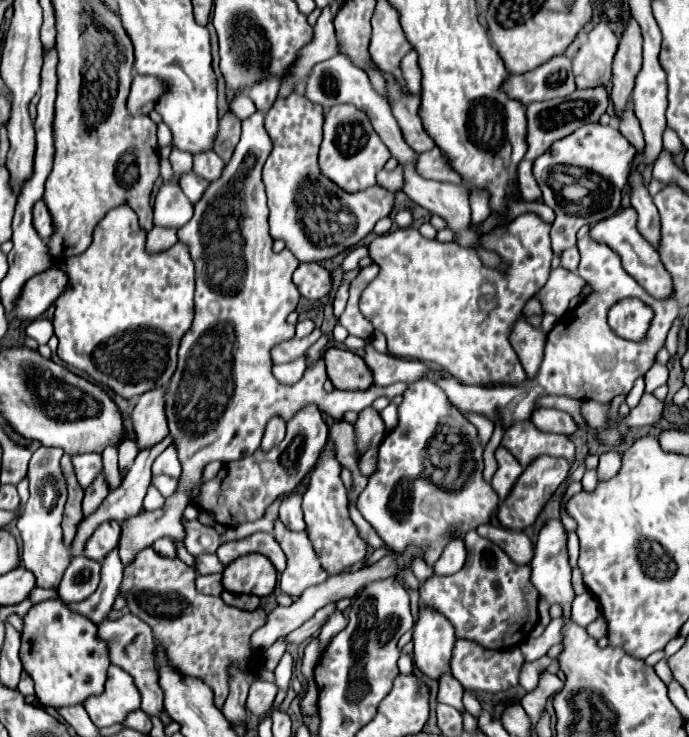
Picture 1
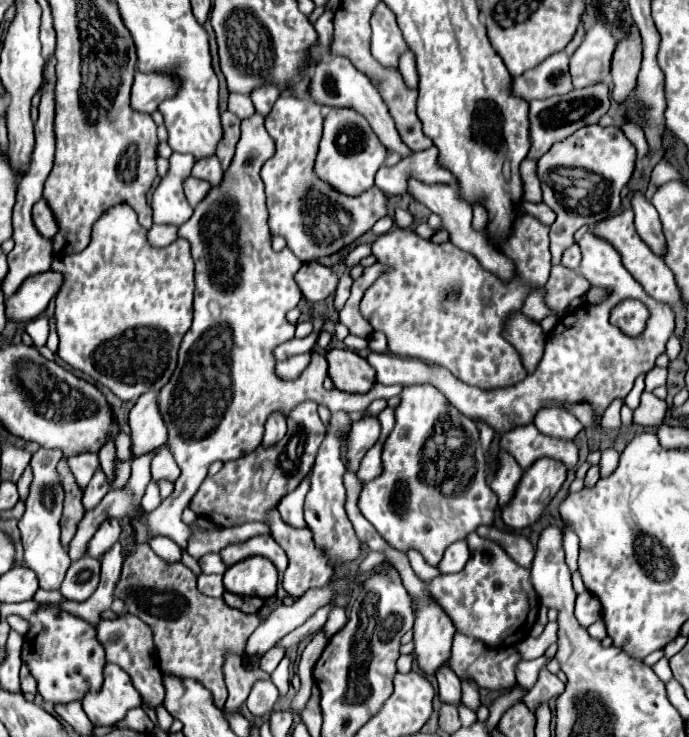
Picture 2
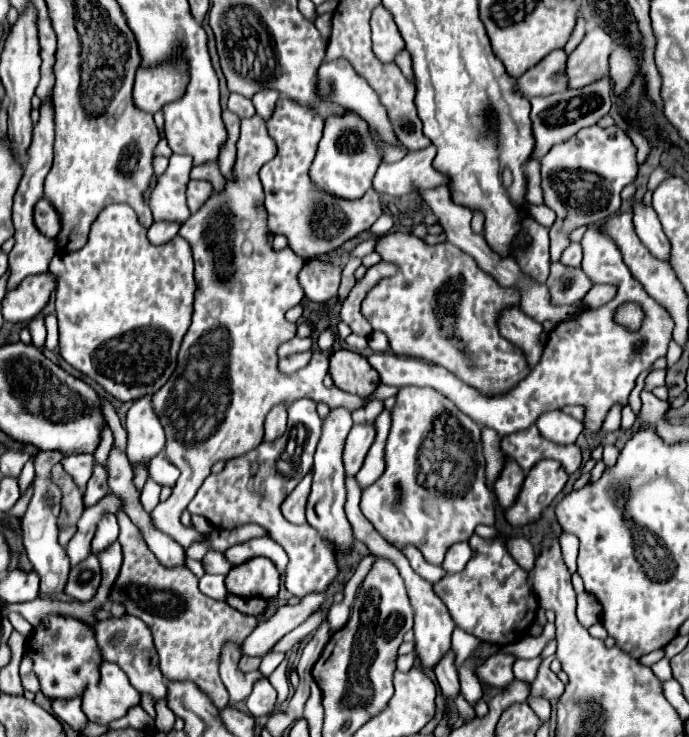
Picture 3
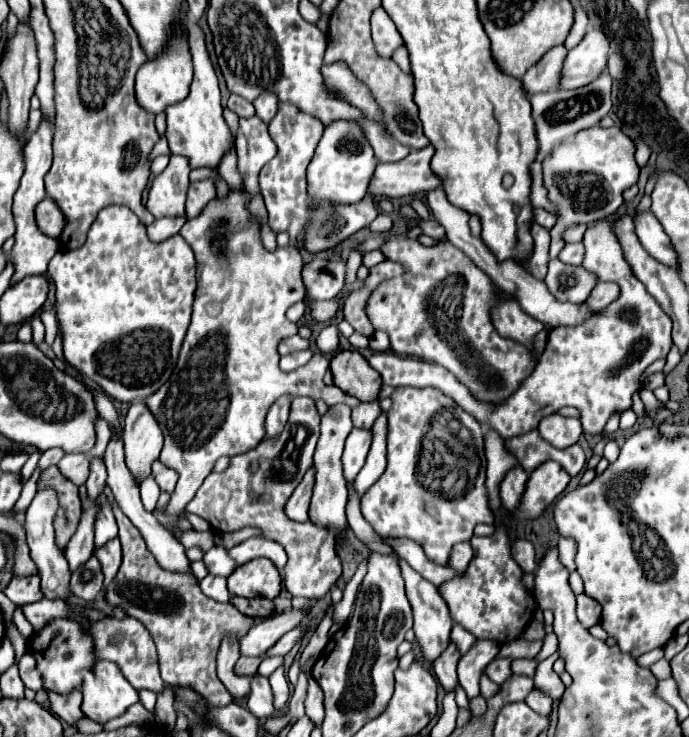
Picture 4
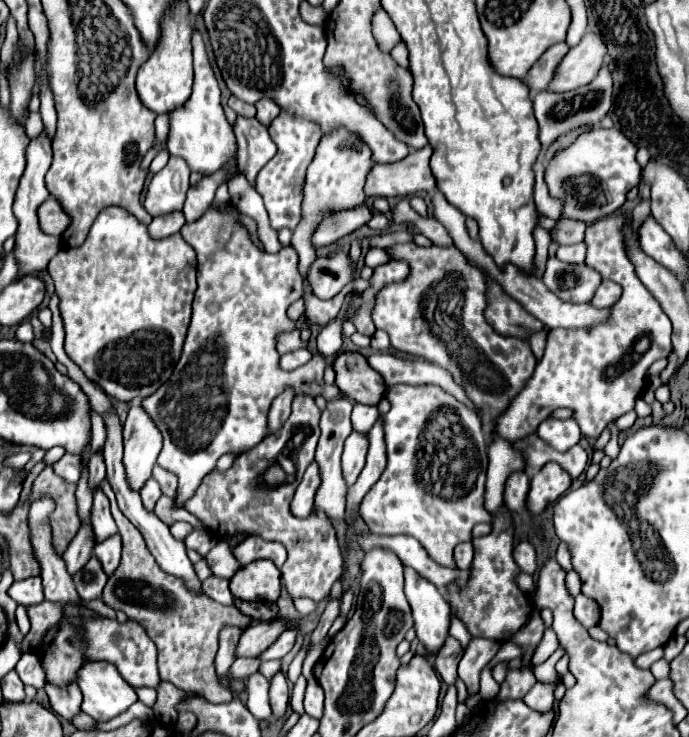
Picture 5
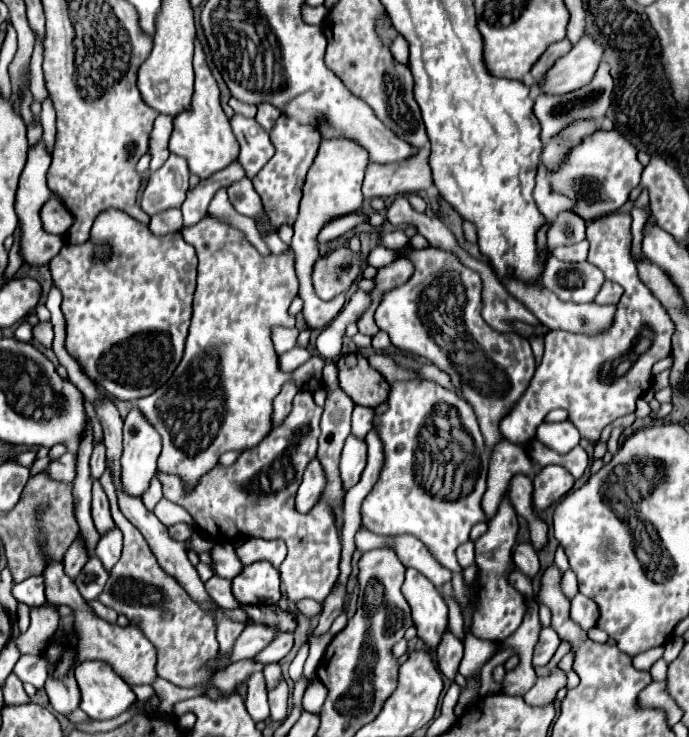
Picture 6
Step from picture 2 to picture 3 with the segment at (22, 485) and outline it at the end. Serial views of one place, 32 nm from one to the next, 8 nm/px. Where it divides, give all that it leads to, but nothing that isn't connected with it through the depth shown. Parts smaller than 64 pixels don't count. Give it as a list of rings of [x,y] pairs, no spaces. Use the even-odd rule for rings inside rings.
[[[34,456],[26,462],[26,466],[20,472],[20,488],[22,488],[22,492],[28,488],[28,484],[32,482],[32,478],[34,478]]]

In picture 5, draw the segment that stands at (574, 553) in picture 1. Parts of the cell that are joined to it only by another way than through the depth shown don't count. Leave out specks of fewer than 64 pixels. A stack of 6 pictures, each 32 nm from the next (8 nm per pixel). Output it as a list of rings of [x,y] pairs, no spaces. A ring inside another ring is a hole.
[[[564,544],[558,546],[556,550],[556,562],[562,566],[562,570],[572,570],[571,556],[569,548],[564,548]]]

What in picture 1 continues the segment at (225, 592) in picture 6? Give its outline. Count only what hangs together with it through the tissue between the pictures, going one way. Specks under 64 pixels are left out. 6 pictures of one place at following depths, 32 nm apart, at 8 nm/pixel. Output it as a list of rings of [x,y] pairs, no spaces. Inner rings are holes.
[[[208,574],[208,576],[198,576],[196,578],[196,588],[204,594],[210,596],[220,596],[224,586],[222,586],[222,574]]]

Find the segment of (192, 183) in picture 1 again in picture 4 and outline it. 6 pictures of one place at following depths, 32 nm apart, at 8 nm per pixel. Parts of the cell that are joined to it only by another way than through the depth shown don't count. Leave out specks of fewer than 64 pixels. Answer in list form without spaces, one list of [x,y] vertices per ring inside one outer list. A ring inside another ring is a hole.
[[[204,178],[196,184],[190,184],[188,188],[188,200],[186,200],[186,214],[188,214],[188,220],[198,216],[206,204],[210,200],[214,200],[212,196],[216,194],[216,184],[214,184],[214,178]]]

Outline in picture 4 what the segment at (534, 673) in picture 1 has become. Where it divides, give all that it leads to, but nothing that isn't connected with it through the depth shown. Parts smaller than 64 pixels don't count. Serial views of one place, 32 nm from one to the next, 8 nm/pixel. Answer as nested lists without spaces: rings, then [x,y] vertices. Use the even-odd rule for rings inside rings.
[[[512,660],[510,668],[512,668],[514,674],[528,674],[528,676],[534,676],[536,662],[534,662],[534,660]]]

